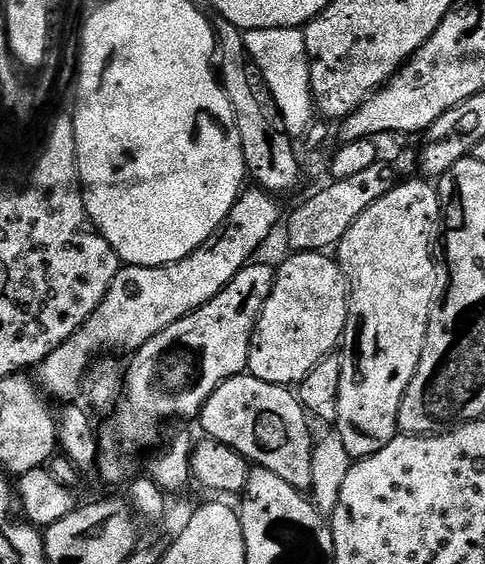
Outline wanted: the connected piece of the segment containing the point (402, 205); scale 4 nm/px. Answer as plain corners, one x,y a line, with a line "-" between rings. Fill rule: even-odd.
416,180
401,181
393,190
386,191
381,198
374,200
374,204
370,204
370,208
366,208
366,212
362,212
362,216
358,216
358,220
354,220
354,224
350,224
350,232
346,232
346,236
342,236
338,247
340,269
344,271
344,277
348,280
348,319
342,339
342,351
344,350
344,354
342,353
342,384
338,388
338,416
334,423
334,430
335,433
342,436
342,444
346,444
346,452
350,452
353,460
369,458
374,456
374,452
382,452
382,448
386,448
386,444
390,444
390,440
398,437
400,405
408,392
408,385
414,380
414,372
420,363
422,348
428,335
428,319
434,314
432,301
436,298
436,289
439,286
441,289
442,286
442,274
440,282
440,274
436,271
436,262
432,259
432,241
436,238
436,225
439,222
441,225
442,222
440,192
431,181
412,181

